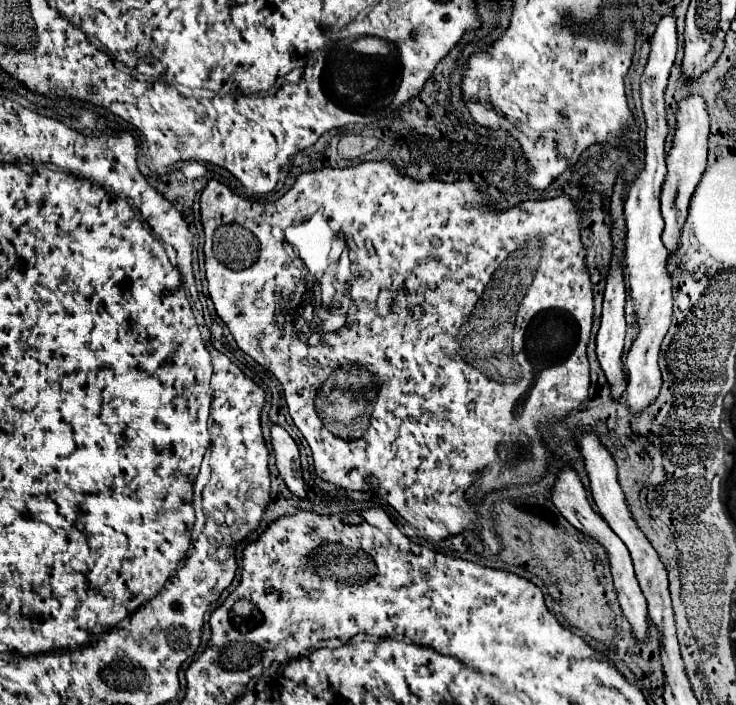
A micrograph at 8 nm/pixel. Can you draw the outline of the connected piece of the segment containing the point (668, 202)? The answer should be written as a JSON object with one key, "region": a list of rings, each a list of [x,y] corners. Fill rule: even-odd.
{"region":[[[690,94],[688,98],[680,100],[678,108],[676,108],[676,130],[674,130],[670,152],[666,156],[668,174],[664,178],[662,196],[660,196],[662,218],[666,222],[666,228],[662,232],[662,242],[668,248],[668,252],[674,252],[678,248],[678,236],[680,236],[680,228],[686,220],[690,196],[692,196],[692,192],[694,192],[696,184],[700,182],[700,176],[706,168],[708,130],[710,130],[710,116],[706,110],[706,100],[700,94]]]}

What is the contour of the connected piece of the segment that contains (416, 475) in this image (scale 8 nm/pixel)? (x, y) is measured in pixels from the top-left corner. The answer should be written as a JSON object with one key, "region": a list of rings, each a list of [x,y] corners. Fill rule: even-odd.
{"region":[[[362,162],[358,166],[350,168],[322,168],[314,172],[304,172],[296,176],[296,182],[292,188],[276,200],[270,210],[264,214],[264,226],[272,228],[274,216],[278,212],[278,204],[288,204],[288,202],[300,202],[300,212],[316,212],[318,208],[324,208],[324,216],[328,220],[334,220],[344,232],[344,236],[360,236],[360,240],[346,238],[346,244],[356,248],[354,260],[354,280],[350,280],[348,288],[348,298],[345,296],[345,307],[348,310],[348,320],[342,328],[336,332],[328,332],[328,336],[320,336],[312,324],[308,324],[308,316],[300,316],[300,308],[304,308],[304,294],[308,288],[304,288],[304,268],[296,268],[294,258],[286,250],[284,242],[278,242],[274,236],[260,236],[260,204],[244,200],[236,196],[232,190],[228,190],[224,184],[218,180],[210,180],[200,196],[200,216],[202,216],[202,226],[206,232],[206,244],[204,244],[204,254],[206,254],[206,280],[208,280],[208,292],[210,298],[216,306],[218,316],[224,320],[224,324],[230,328],[236,344],[240,350],[244,350],[248,356],[252,356],[260,366],[266,370],[272,370],[274,376],[280,380],[284,388],[284,396],[288,402],[290,416],[298,430],[304,434],[312,448],[314,456],[314,470],[316,474],[326,480],[336,484],[338,488],[352,488],[352,490],[364,490],[364,492],[376,492],[378,496],[386,498],[392,508],[414,528],[424,532],[428,538],[440,542],[452,534],[460,534],[464,530],[472,530],[476,522],[476,514],[472,506],[468,504],[466,494],[482,484],[482,496],[490,490],[498,490],[502,486],[508,486],[514,482],[514,478],[522,480],[536,480],[538,476],[544,474],[546,464],[548,464],[548,450],[540,442],[538,426],[550,422],[552,418],[564,418],[570,410],[580,406],[586,396],[588,396],[588,386],[590,386],[590,374],[588,374],[588,360],[586,360],[586,344],[590,338],[590,328],[592,328],[592,284],[590,284],[590,274],[586,270],[584,262],[584,248],[580,242],[580,220],[576,214],[576,206],[568,196],[558,196],[550,200],[528,200],[520,202],[518,206],[506,210],[506,212],[490,212],[482,202],[482,192],[472,184],[472,182],[456,182],[456,184],[446,184],[446,182],[414,182],[412,178],[400,176],[396,168],[390,162]],[[384,288],[389,288],[396,292],[396,300],[390,306],[390,312],[380,316],[376,308],[376,296]],[[456,368],[472,368],[476,372],[476,388],[468,388],[468,392],[456,392]],[[522,436],[528,438],[530,452],[522,452]],[[508,468],[516,468],[512,476],[508,476]]]}

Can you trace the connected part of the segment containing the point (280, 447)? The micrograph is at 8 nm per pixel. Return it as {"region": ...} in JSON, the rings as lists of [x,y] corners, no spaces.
{"region":[[[272,424],[270,430],[272,430],[272,448],[274,448],[274,456],[276,456],[276,468],[278,468],[280,476],[284,478],[286,486],[298,498],[304,498],[306,486],[304,486],[304,478],[302,478],[298,442],[280,424]]]}

